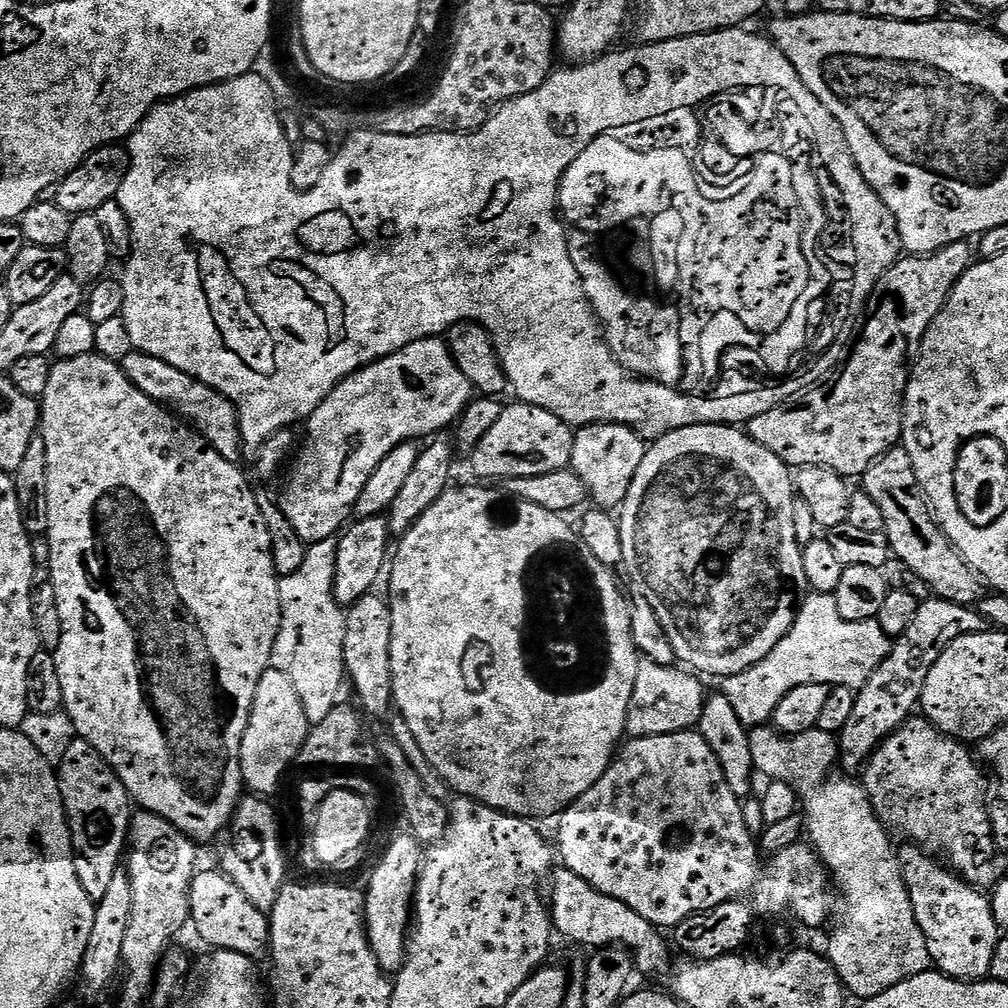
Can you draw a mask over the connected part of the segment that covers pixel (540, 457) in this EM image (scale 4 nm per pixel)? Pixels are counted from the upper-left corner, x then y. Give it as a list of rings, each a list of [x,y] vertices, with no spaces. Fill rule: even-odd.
[[[519,402],[509,403],[504,409],[504,413],[486,430],[486,438],[476,444],[476,449],[470,453],[472,468],[480,476],[485,476],[485,481],[503,482],[514,478],[526,478],[534,474],[550,474],[554,470],[562,470],[572,463],[572,451],[568,449],[568,440],[574,435],[573,429],[562,422],[554,414],[542,410],[538,406],[521,404]]]

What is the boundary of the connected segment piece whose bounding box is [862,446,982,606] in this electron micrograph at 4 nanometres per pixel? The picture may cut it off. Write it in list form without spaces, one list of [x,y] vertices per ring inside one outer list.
[[[902,446],[891,448],[865,470],[862,491],[874,498],[882,510],[884,533],[888,536],[891,555],[914,570],[917,581],[929,588],[931,595],[946,602],[976,606],[981,597],[982,581],[958,554],[932,515],[924,492],[914,474],[914,462]]]

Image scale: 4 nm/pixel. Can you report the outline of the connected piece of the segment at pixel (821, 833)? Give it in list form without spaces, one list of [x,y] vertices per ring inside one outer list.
[[[761,726],[749,731],[748,738],[750,740],[750,755],[753,759],[753,766],[757,773],[768,776],[769,781],[777,780],[783,784],[790,785],[796,792],[799,803],[802,805],[802,823],[806,829],[807,839],[810,841],[811,847],[816,849],[816,854],[824,864],[828,871],[831,883],[840,891],[840,905],[835,905],[834,915],[830,920],[830,929],[832,933],[828,936],[828,952],[826,958],[832,963],[832,969],[838,974],[840,983],[844,985],[849,993],[852,992],[857,996],[860,1002],[874,998],[878,994],[882,994],[886,990],[890,990],[890,986],[898,986],[898,982],[906,982],[906,978],[914,978],[918,974],[929,971],[933,967],[932,959],[930,958],[930,950],[926,950],[926,936],[922,934],[922,930],[918,926],[918,922],[914,918],[914,912],[910,906],[909,894],[905,890],[904,879],[900,873],[900,863],[897,857],[892,856],[892,846],[888,842],[890,837],[889,829],[885,828],[880,822],[880,817],[876,815],[872,809],[872,801],[868,799],[868,793],[864,791],[859,783],[856,784],[855,779],[844,778],[848,780],[828,780],[828,775],[832,772],[832,767],[835,769],[838,764],[838,747],[837,737],[831,732],[824,732],[820,728],[812,728],[808,732],[803,732],[797,736],[786,736],[776,731],[771,726]]]

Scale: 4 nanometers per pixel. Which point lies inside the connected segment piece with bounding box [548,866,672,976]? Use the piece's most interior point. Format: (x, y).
(580, 913)

